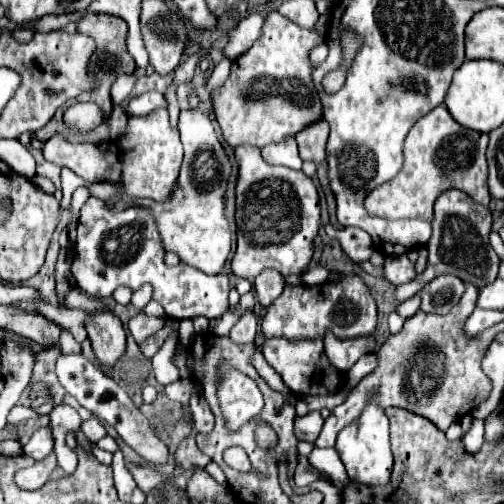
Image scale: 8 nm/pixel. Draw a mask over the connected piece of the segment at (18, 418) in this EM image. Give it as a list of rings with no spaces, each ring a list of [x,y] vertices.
[[[15,406],[7,417],[8,423],[19,424],[23,420],[37,419],[39,417],[31,408],[25,408],[23,406]]]

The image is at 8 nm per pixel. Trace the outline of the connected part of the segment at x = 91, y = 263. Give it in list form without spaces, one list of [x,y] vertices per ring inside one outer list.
[[[90,197],[88,203],[84,203],[84,207],[80,211],[80,221],[78,221],[78,239],[76,239],[76,247],[74,247],[72,275],[76,279],[76,285],[80,285],[80,289],[86,295],[96,297],[96,299],[106,299],[106,297],[112,297],[112,293],[118,287],[128,287],[134,293],[142,285],[152,285],[152,299],[158,301],[166,309],[166,315],[170,319],[180,321],[180,319],[194,319],[200,315],[204,315],[208,319],[218,319],[220,315],[224,315],[224,311],[228,311],[228,293],[230,293],[228,275],[224,275],[224,273],[206,275],[186,263],[168,267],[164,255],[166,255],[166,251],[162,247],[156,219],[150,209],[132,207],[122,213],[112,213],[112,211],[104,209],[100,199]]]

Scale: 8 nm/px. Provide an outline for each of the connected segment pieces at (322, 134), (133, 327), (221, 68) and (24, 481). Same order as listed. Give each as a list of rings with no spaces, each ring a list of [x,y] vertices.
[[[316,123],[316,127],[308,127],[308,131],[300,131],[296,137],[302,161],[322,163],[326,161],[326,141],[328,141],[328,123]]]
[[[138,313],[138,315],[134,315],[134,317],[130,319],[128,329],[130,329],[134,341],[136,341],[136,343],[142,343],[146,337],[150,337],[150,335],[154,335],[158,329],[162,329],[162,327],[164,327],[164,321],[166,321],[166,319],[156,319],[156,317],[148,317],[146,313]]]
[[[222,59],[222,61],[214,67],[214,71],[212,71],[212,75],[210,75],[210,81],[208,81],[208,89],[210,89],[210,91],[214,91],[216,87],[220,87],[220,83],[228,77],[230,74],[230,65],[232,65],[230,59]]]
[[[52,451],[46,459],[36,461],[32,467],[24,469],[18,473],[18,485],[22,489],[40,489],[42,485],[48,483],[56,469],[56,453]]]

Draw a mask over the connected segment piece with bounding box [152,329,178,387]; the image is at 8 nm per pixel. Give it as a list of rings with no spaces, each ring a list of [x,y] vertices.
[[[174,329],[174,331],[170,333],[170,337],[166,339],[166,343],[162,345],[162,349],[158,351],[158,355],[152,359],[156,381],[158,381],[162,387],[168,385],[168,383],[178,381],[176,369],[172,367],[172,355],[174,355],[174,349],[176,349],[176,341],[178,341],[178,331]]]

